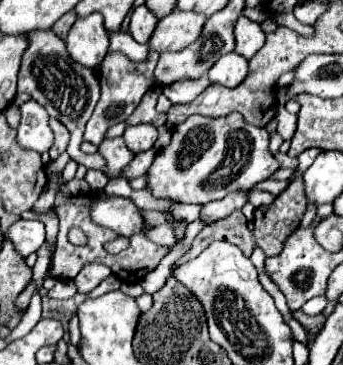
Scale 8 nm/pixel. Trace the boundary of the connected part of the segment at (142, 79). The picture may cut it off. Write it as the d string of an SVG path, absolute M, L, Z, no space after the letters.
M113 51L113 53L107 53L107 57L103 59L103 63L99 65L97 73L99 73L99 83L101 83L101 99L91 115L91 119L87 121L87 127L85 127L85 135L83 139L89 141L89 143L95 143L99 145L103 141L103 135L105 131L111 127L111 125L117 125L121 121L125 121L133 111L135 107L139 105L141 97L153 87L153 71L155 71L155 65L157 65L157 59L159 59L159 53L155 51L149 51L147 59L141 61L141 63L135 63L131 59L127 59L123 53L119 51Z

